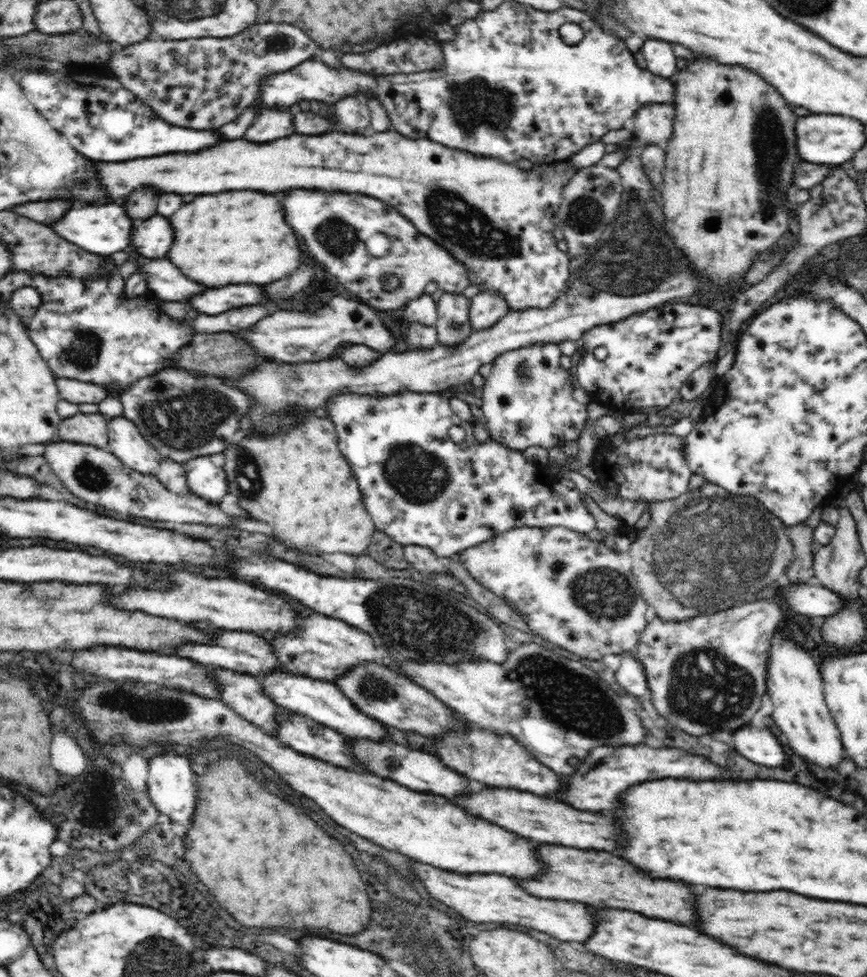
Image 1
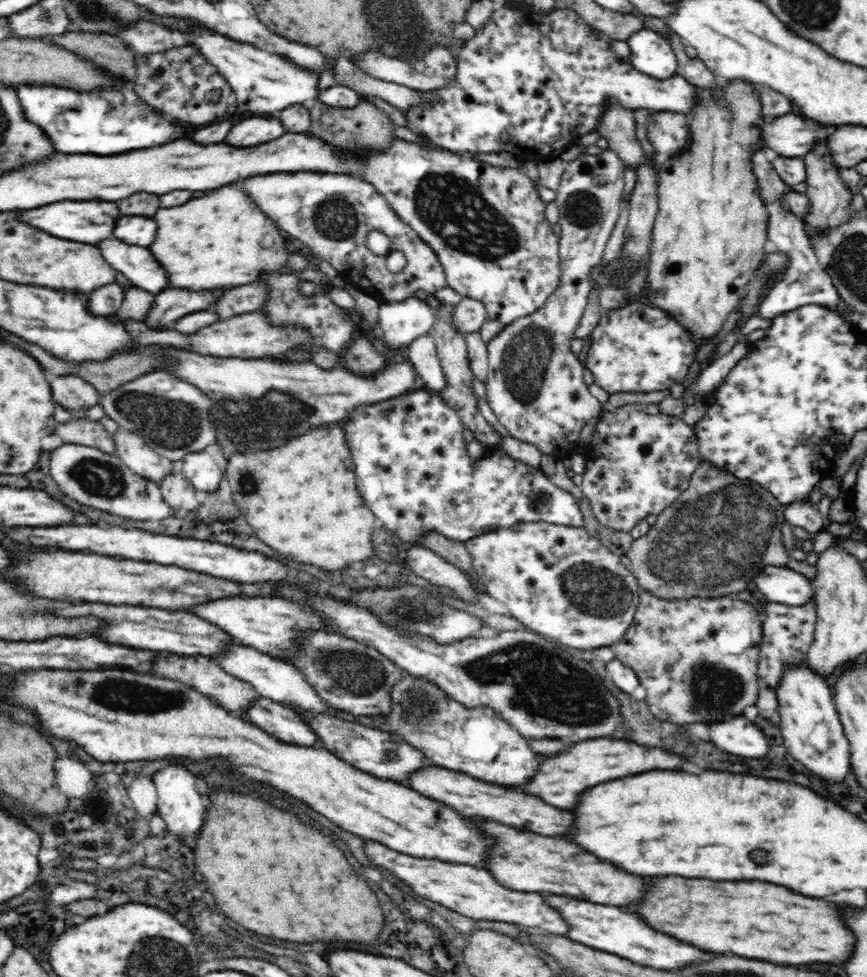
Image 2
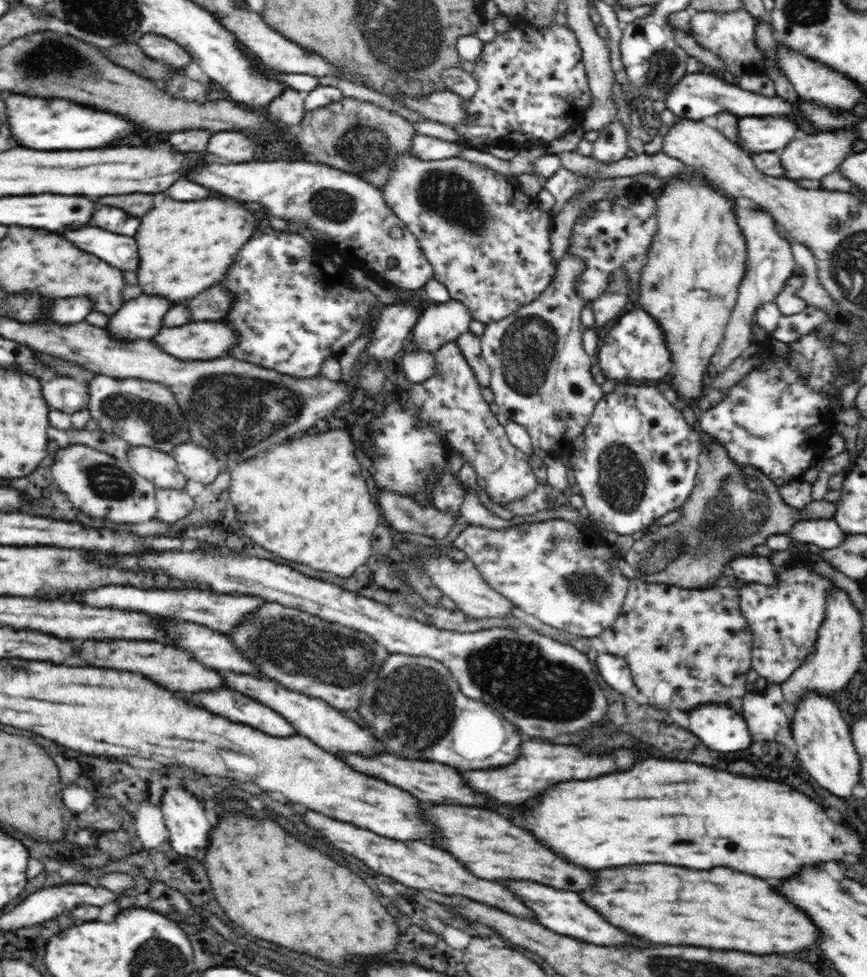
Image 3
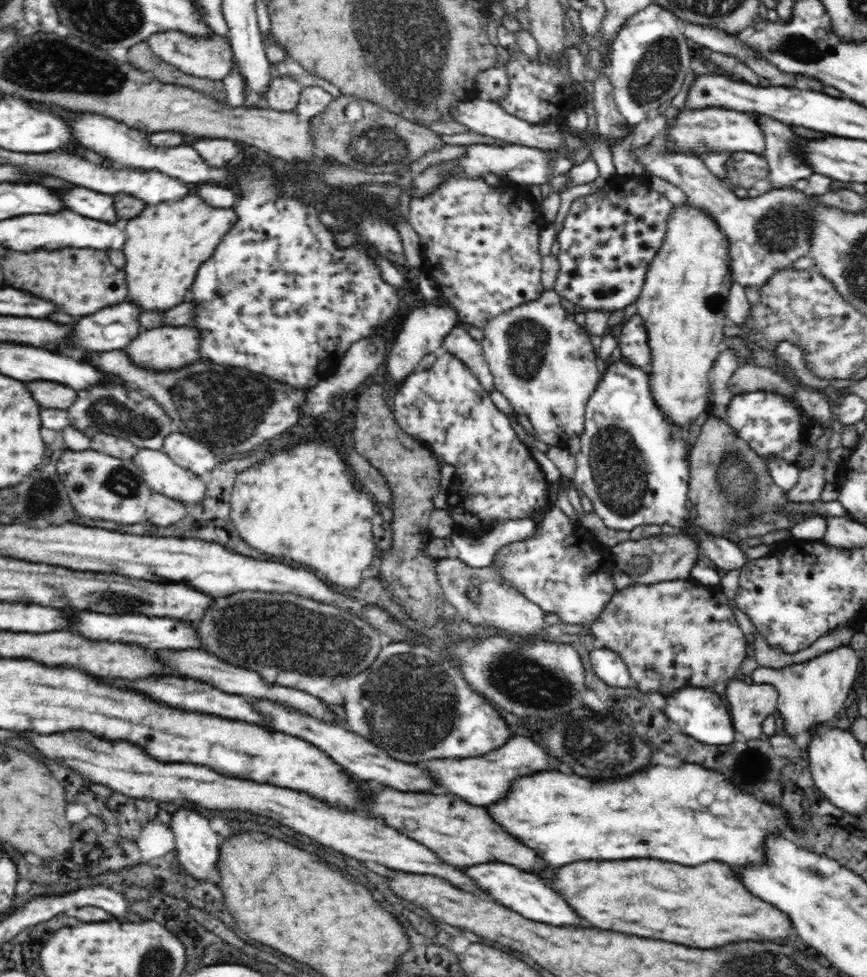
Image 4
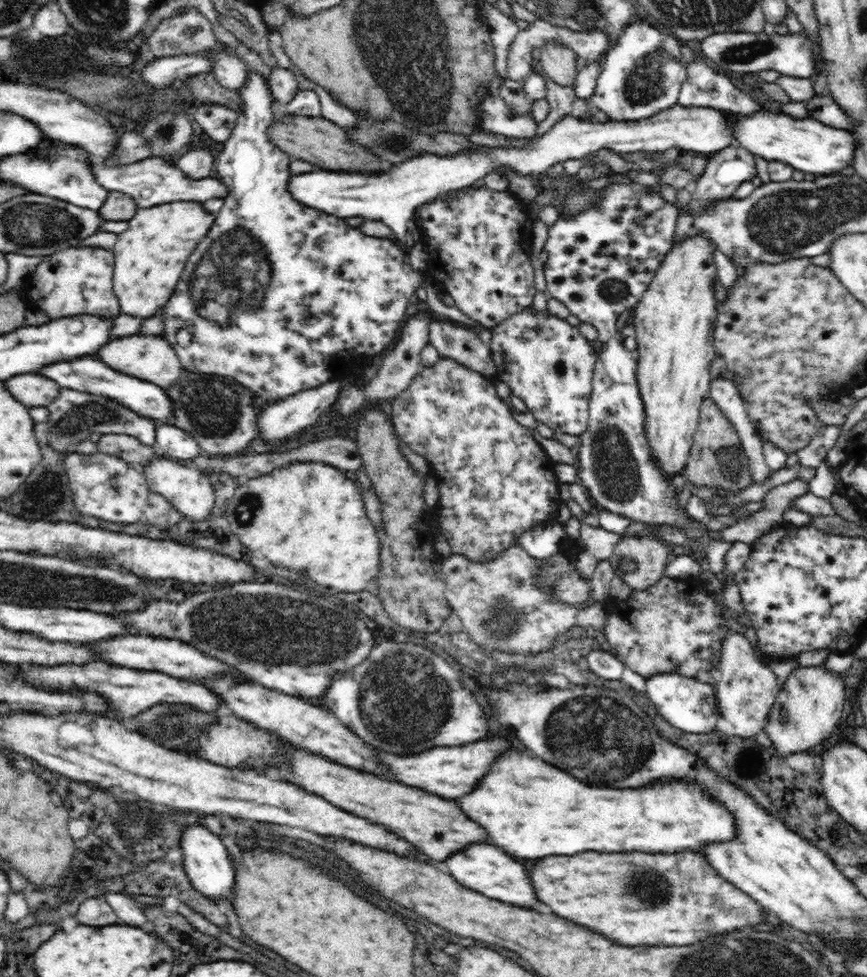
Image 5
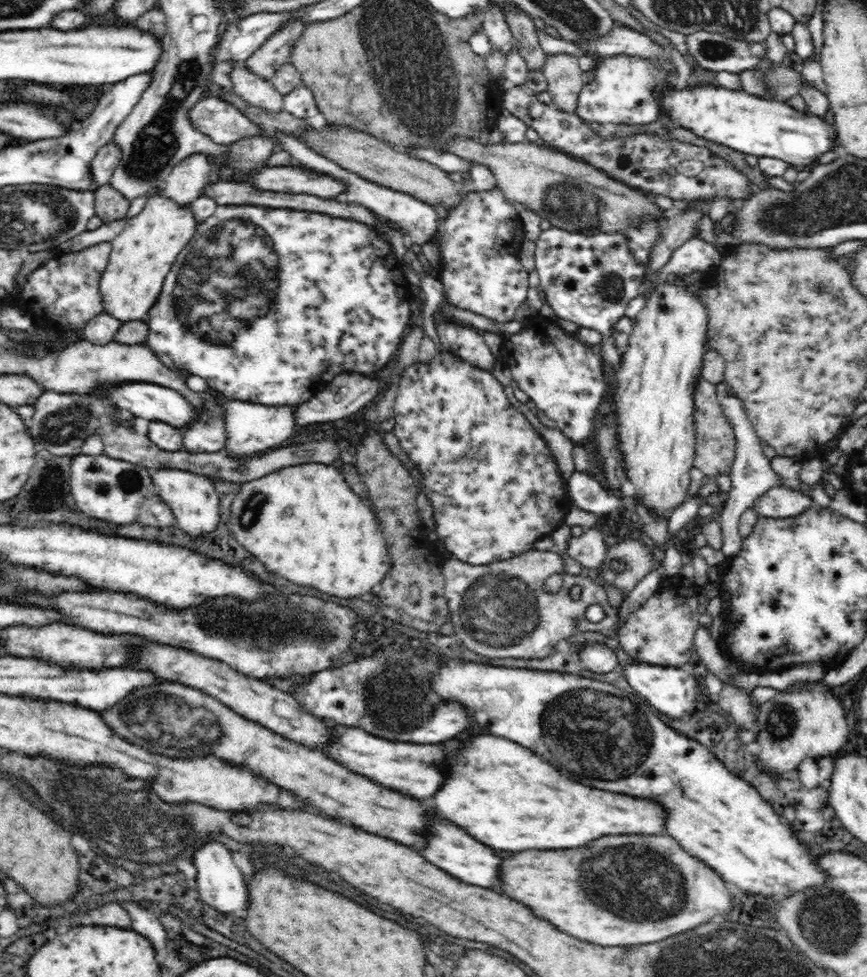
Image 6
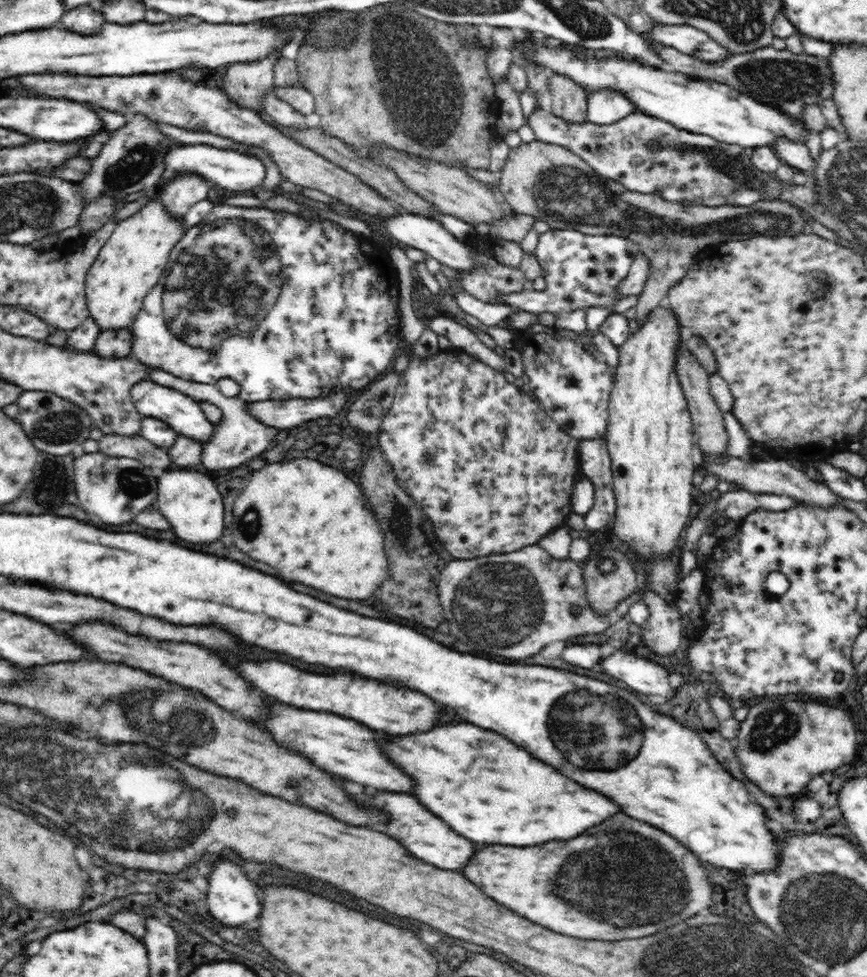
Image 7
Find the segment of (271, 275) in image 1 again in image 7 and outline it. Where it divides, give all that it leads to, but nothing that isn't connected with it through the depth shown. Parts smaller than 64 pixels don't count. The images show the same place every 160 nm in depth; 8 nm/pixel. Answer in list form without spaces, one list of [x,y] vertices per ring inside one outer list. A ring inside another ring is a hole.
[[[148,198],[138,212],[116,225],[106,244],[100,248],[98,258],[92,262],[86,274],[86,303],[90,317],[100,328],[100,332],[110,329],[130,328],[140,310],[142,310],[143,300],[148,292],[155,286],[159,279],[167,272],[166,264],[169,262],[169,253],[178,240],[182,240],[187,226],[183,219],[176,219],[168,215],[166,207],[162,205],[160,199]]]

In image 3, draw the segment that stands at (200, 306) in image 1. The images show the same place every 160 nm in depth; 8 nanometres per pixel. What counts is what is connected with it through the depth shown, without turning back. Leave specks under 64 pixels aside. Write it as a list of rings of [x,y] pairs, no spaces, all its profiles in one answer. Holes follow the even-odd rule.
[[[142,294],[122,304],[116,314],[108,315],[109,325],[104,329],[122,341],[153,339],[173,305],[166,297]]]

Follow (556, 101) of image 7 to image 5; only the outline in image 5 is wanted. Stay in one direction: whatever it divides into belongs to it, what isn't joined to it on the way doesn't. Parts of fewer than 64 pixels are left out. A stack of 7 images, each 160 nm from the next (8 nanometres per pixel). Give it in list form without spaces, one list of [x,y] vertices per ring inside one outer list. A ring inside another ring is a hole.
[[[546,41],[539,49],[539,60],[546,75],[560,86],[574,86],[576,53],[564,43],[558,43],[558,41]]]

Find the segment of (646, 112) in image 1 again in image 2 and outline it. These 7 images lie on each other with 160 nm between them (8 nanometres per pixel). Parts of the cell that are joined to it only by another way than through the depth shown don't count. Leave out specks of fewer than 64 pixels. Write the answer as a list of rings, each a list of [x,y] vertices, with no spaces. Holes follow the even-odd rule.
[[[653,111],[647,116],[647,139],[656,153],[682,154],[688,148],[689,115],[672,111]]]

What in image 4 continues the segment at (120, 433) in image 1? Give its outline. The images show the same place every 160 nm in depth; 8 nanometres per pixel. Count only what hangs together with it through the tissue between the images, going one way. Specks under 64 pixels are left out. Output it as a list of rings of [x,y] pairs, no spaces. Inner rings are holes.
[[[141,448],[132,459],[153,492],[162,493],[187,506],[203,501],[206,477],[178,466],[162,450]]]

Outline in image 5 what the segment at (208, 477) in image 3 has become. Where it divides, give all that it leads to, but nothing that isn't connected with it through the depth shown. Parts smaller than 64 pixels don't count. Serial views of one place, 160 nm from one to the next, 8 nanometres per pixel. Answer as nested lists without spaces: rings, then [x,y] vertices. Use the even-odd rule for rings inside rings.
[[[158,423],[156,427],[155,452],[159,456],[177,458],[177,460],[192,460],[204,453],[198,442],[170,423]]]

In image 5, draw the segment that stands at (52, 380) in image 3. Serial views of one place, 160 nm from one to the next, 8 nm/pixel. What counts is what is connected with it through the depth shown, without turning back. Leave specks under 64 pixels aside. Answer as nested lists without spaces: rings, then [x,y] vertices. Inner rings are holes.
[[[36,373],[14,376],[6,386],[10,388],[10,394],[28,408],[46,407],[58,398],[60,392],[58,383]]]

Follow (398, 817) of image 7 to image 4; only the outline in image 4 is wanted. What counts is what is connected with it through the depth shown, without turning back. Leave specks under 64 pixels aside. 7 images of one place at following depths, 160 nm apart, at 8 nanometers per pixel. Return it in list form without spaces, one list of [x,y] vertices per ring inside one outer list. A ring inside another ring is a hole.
[[[482,864],[474,868],[466,868],[466,874],[476,880],[476,884],[486,890],[494,900],[502,902],[504,906],[512,908],[514,912],[526,916],[528,920],[544,922],[544,924],[554,924],[554,926],[580,926],[584,924],[582,918],[576,916],[576,912],[570,908],[570,904],[552,890],[550,884],[546,884],[542,878],[522,872],[510,864]]]

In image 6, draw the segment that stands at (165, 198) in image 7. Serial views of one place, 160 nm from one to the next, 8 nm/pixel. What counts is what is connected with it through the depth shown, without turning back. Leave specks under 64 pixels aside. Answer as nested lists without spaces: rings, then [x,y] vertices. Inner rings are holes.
[[[191,154],[172,169],[161,194],[178,205],[190,205],[203,194],[204,187],[211,184],[214,178],[215,170],[210,156]]]

